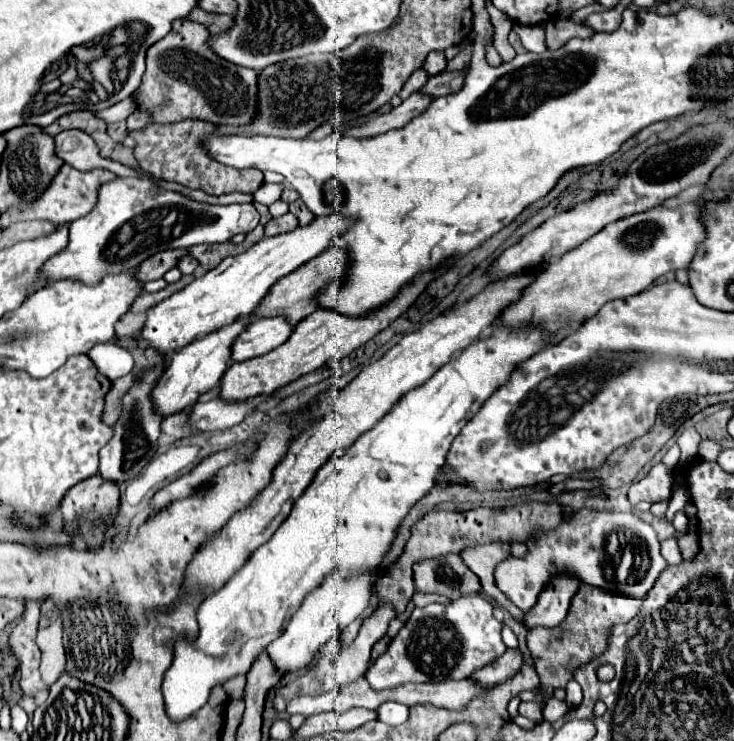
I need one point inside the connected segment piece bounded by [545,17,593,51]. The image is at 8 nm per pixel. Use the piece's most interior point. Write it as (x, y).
(558, 30)

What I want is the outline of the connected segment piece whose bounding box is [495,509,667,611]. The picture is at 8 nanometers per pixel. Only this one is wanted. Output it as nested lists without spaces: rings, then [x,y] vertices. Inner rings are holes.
[[[579,509],[567,521],[563,519],[557,529],[535,531],[525,545],[527,545],[525,557],[507,557],[495,567],[497,587],[521,611],[529,611],[537,603],[537,597],[545,589],[545,585],[559,573],[571,575],[581,583],[593,587],[643,599],[647,591],[653,587],[659,573],[667,567],[667,561],[659,551],[659,539],[655,529],[633,513]],[[621,561],[629,563],[627,577],[623,577],[625,583],[619,583]]]

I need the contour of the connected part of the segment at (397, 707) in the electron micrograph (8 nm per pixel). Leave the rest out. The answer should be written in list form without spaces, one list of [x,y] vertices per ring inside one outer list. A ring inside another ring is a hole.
[[[383,703],[383,707],[379,707],[379,721],[389,723],[389,725],[401,725],[409,719],[409,707],[401,705],[401,703]]]

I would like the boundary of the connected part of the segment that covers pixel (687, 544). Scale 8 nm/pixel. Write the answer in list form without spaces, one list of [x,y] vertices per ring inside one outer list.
[[[697,533],[687,534],[678,539],[679,549],[683,559],[691,559],[699,551]]]

